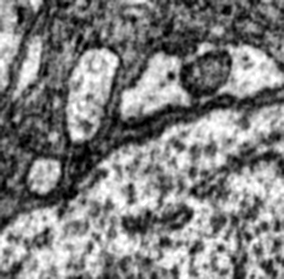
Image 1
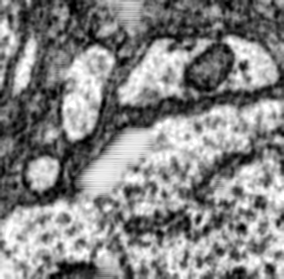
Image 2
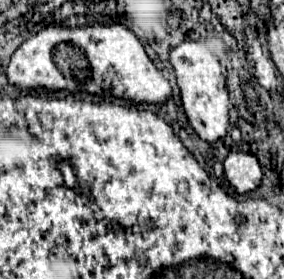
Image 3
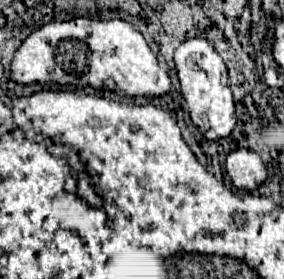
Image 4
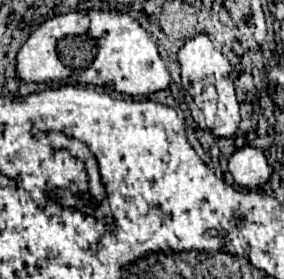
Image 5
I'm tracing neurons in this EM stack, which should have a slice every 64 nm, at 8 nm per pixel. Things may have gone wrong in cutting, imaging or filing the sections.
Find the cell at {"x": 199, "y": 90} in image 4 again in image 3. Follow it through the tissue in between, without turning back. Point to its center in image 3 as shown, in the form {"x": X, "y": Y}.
{"x": 203, "y": 79}

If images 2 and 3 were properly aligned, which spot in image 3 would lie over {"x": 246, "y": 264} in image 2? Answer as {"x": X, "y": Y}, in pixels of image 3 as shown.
{"x": 37, "y": 264}

